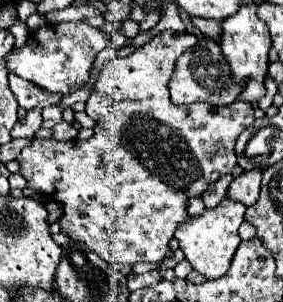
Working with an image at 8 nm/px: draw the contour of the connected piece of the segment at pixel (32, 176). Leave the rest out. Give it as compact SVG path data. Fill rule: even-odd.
M163 32L159 36L155 36L153 40L149 40L145 44L145 52L133 52L131 56L125 56L125 58L113 58L109 60L95 86L93 86L93 92L87 100L87 114L91 118L97 120L97 126L95 126L95 134L89 138L89 140L69 140L69 142L57 142L57 140L39 140L35 138L33 144L29 148L25 148L25 152L21 152L21 156L17 158L19 164L21 164L21 176L25 176L25 180L29 182L29 188L33 190L41 190L45 196L57 200L57 202L63 202L63 216L59 220L61 224L61 232L65 236L69 236L71 240L77 240L77 242L83 242L87 244L99 258L103 258L105 262L109 264L137 264L137 262L161 262L167 254L169 254L169 240L173 238L173 232L177 230L177 224L181 224L183 220L189 218L187 214L187 200L193 198L193 196L201 196L201 192L205 192L205 188L209 186L209 182L217 180L219 176L223 174L229 174L233 170L233 166L237 164L235 162L235 140L237 136L247 130L255 116L253 116L253 106L247 104L247 102L233 102L231 106L211 106L211 104L187 104L187 106L175 106L171 100L169 100L169 80L173 76L173 70L175 70L175 62L177 58L189 50L191 46L197 44L197 38L189 32Z

